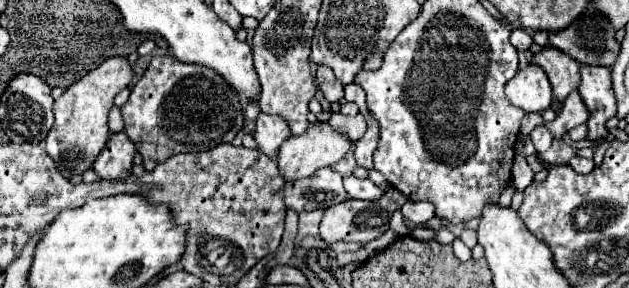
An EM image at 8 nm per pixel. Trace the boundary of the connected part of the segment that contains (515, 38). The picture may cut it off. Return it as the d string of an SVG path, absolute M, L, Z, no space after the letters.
M517 27L511 33L511 43L513 43L513 47L517 51L527 51L531 47L531 43L533 43L533 37L531 37L531 33L527 33L521 27Z

